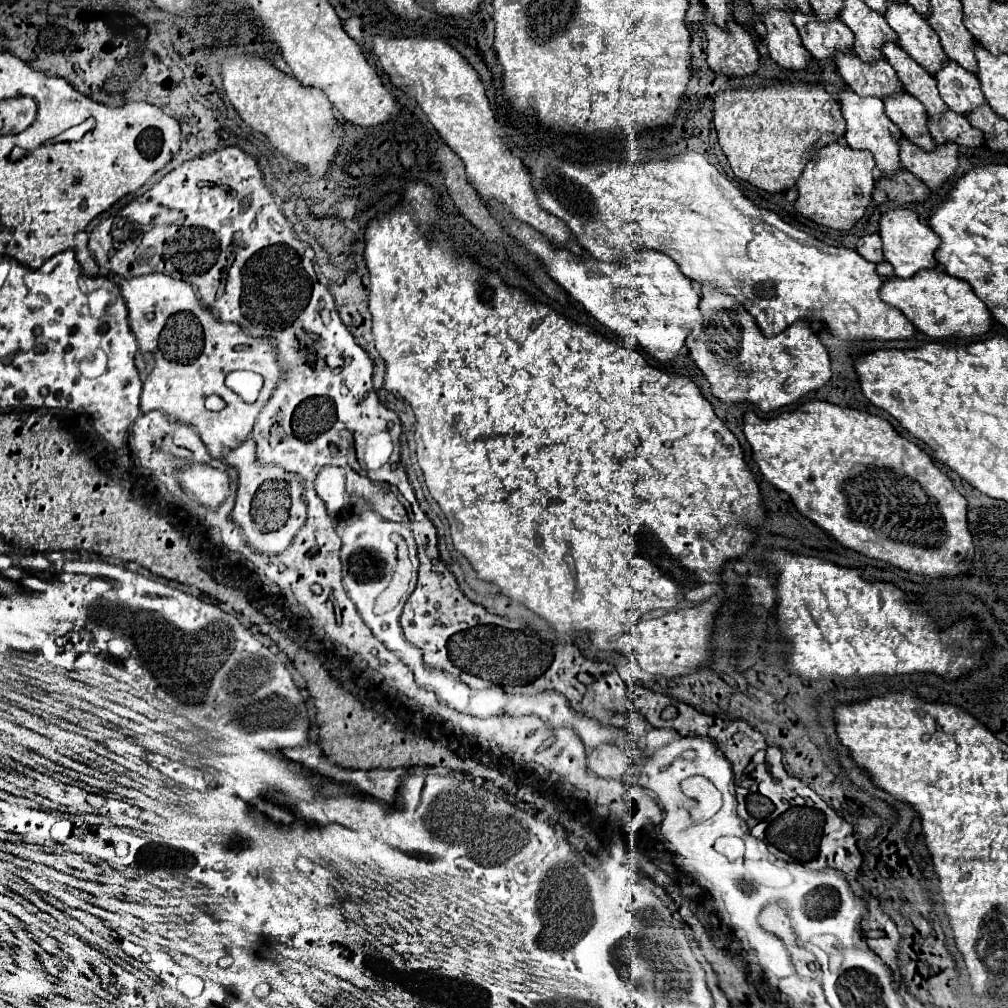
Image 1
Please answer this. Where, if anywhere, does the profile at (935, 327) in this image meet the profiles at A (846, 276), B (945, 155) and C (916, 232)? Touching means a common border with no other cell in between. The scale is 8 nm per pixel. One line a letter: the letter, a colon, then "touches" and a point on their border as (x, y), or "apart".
A: touches (896, 308)
B: apart
C: touches (916, 272)

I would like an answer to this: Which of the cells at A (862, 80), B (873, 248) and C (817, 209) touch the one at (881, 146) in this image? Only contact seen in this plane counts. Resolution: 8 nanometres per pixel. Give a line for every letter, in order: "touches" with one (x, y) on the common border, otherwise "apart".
A: touches (862, 95)
B: apart
C: touches (863, 150)

